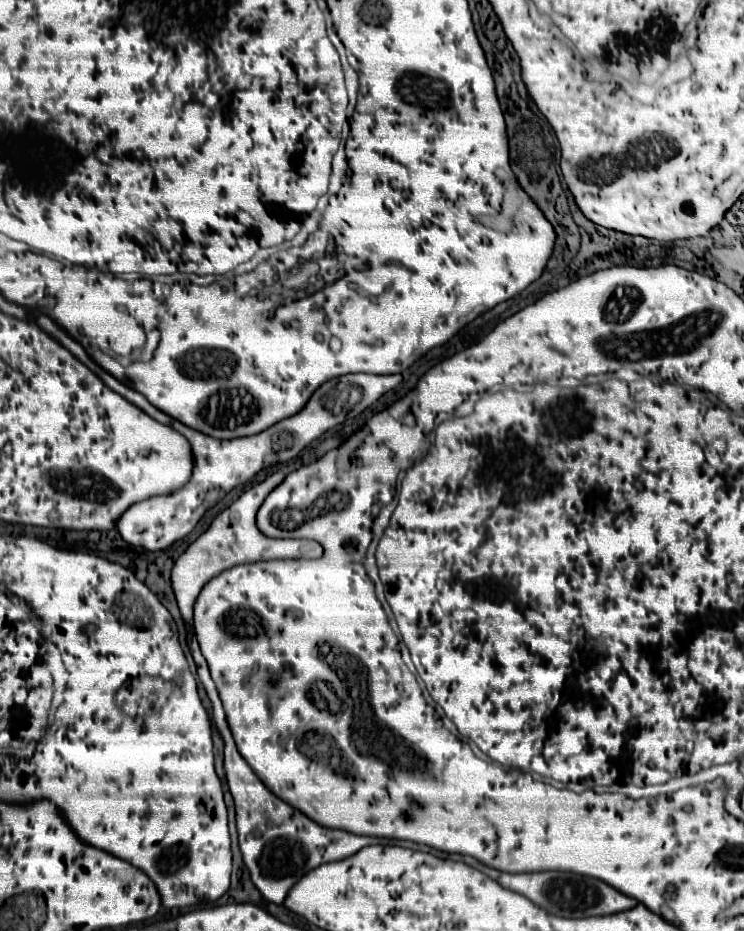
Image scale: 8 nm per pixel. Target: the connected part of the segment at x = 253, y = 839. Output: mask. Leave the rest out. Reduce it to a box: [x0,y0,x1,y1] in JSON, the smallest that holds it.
[207,689,387,905]

